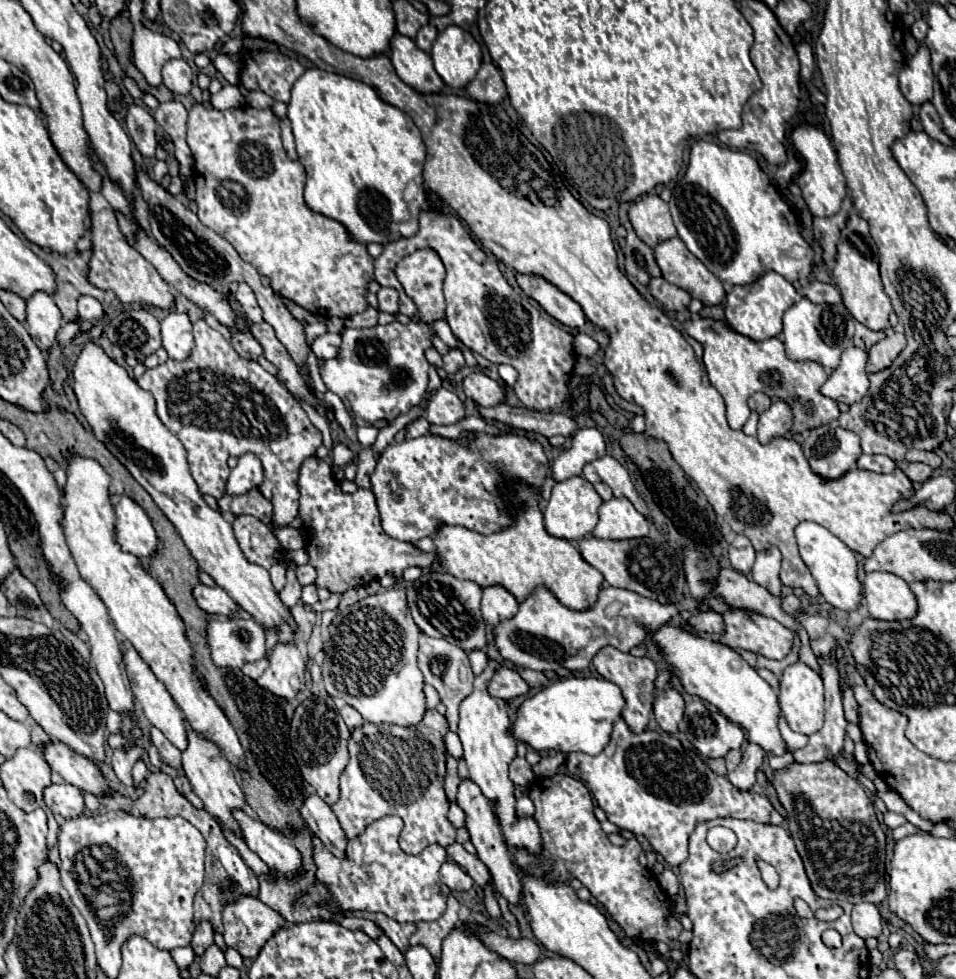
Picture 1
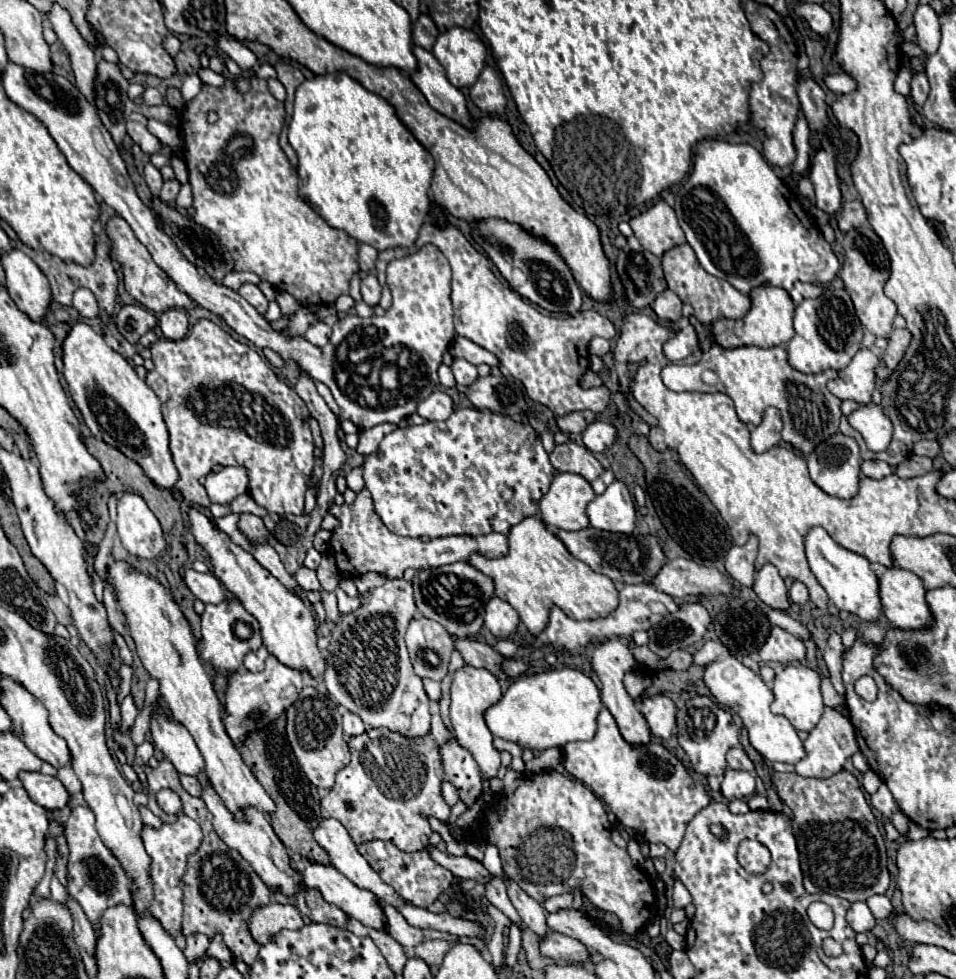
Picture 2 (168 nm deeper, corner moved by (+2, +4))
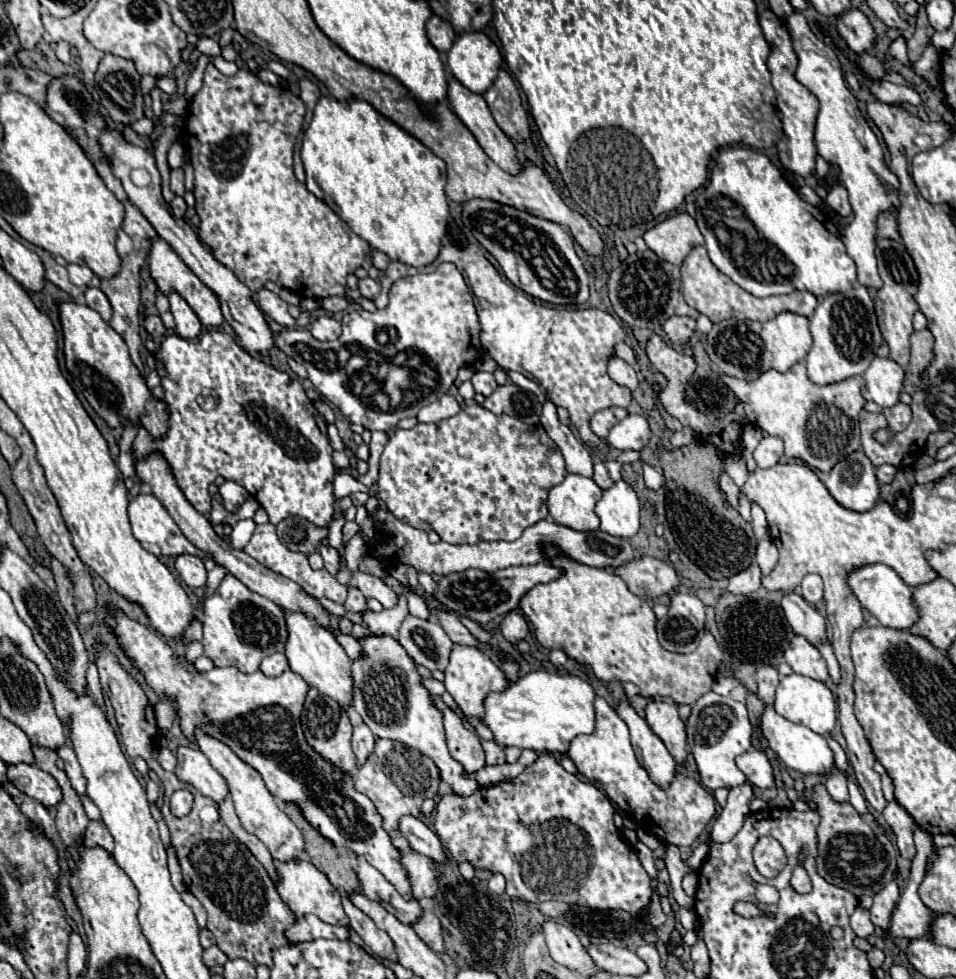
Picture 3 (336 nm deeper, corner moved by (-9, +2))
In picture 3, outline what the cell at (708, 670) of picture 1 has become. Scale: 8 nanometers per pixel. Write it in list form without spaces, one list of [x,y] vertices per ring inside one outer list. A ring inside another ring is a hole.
[[[765,708],[763,718],[761,718],[761,728],[763,734],[769,742],[769,746],[777,752],[777,756],[795,772],[799,774],[813,774],[813,776],[823,776],[827,774],[831,768],[835,768],[835,760],[833,760],[833,750],[829,748],[827,740],[821,734],[815,734],[813,730],[801,726],[801,724],[793,724],[785,718],[781,718],[773,708]]]

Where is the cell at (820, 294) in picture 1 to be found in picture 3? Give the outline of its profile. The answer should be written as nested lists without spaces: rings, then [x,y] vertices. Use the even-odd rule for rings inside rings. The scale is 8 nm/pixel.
[[[697,246],[697,248],[691,250],[691,254],[687,256],[687,260],[681,266],[681,274],[683,274],[681,280],[683,280],[685,300],[689,302],[689,306],[693,306],[701,314],[705,314],[711,322],[721,322],[725,318],[767,322],[781,312],[793,312],[793,314],[803,314],[807,318],[811,318],[813,310],[817,306],[817,298],[809,292],[793,292],[793,294],[787,294],[787,296],[757,298],[757,296],[741,290],[741,286],[737,286],[731,278],[725,278],[725,274],[721,274],[713,266],[713,262],[709,260],[707,250],[703,246]]]

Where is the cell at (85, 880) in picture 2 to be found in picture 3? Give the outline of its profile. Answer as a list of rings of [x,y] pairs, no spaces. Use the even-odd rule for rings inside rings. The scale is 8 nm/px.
[[[89,822],[87,830],[85,830],[85,844],[101,846],[101,848],[107,848],[109,852],[113,852],[113,838],[101,822]]]

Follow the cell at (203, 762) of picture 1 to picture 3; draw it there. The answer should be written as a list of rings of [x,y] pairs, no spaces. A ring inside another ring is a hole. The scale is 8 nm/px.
[[[301,860],[301,862],[275,862],[277,872],[281,874],[281,882],[277,884],[277,892],[281,894],[283,902],[301,918],[307,914],[317,916],[319,920],[333,924],[333,926],[347,926],[349,918],[345,918],[343,906],[341,906],[341,896],[339,892],[331,886],[331,882],[325,878],[325,874],[321,874],[309,860]]]

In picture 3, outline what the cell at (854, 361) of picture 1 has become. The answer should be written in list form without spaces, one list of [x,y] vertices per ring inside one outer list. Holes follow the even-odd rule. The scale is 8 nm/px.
[[[875,358],[867,372],[863,374],[865,386],[861,390],[863,398],[879,404],[881,408],[895,406],[899,402],[899,394],[903,390],[905,370],[893,362],[891,358]]]

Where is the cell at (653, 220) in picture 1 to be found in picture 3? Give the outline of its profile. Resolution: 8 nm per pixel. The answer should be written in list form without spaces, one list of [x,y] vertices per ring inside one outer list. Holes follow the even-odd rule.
[[[677,214],[647,230],[643,240],[665,262],[681,266],[695,246],[703,246],[703,234],[689,214]]]

